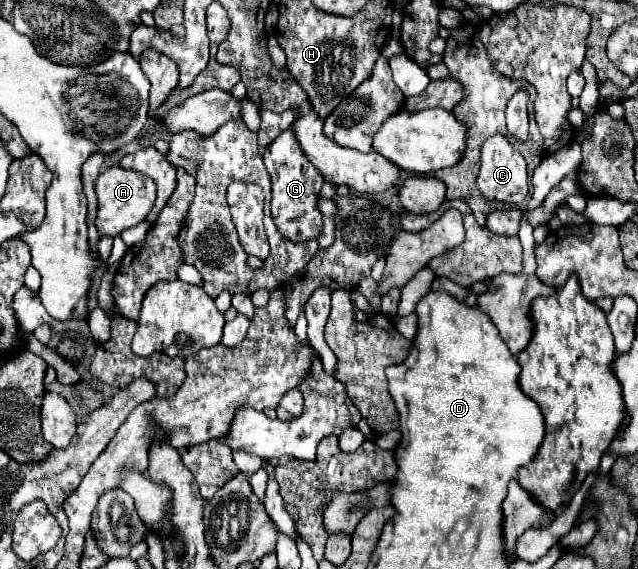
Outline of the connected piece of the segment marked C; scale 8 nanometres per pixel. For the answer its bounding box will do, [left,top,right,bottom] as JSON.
[476,135,528,203]

